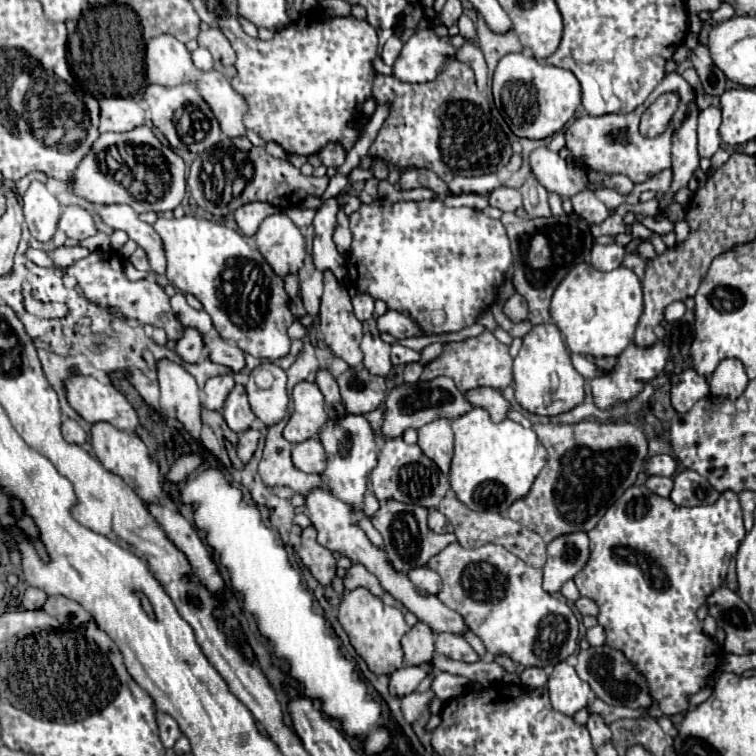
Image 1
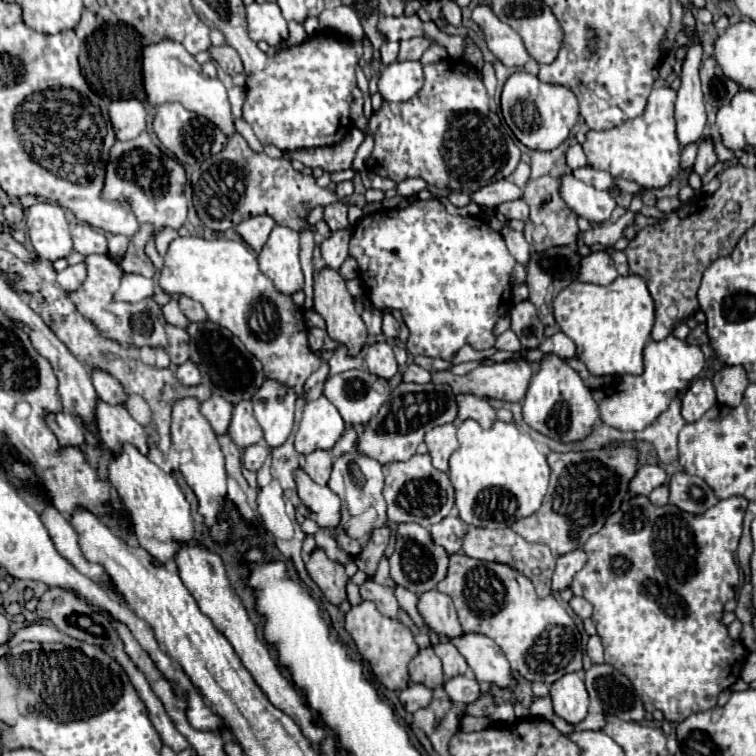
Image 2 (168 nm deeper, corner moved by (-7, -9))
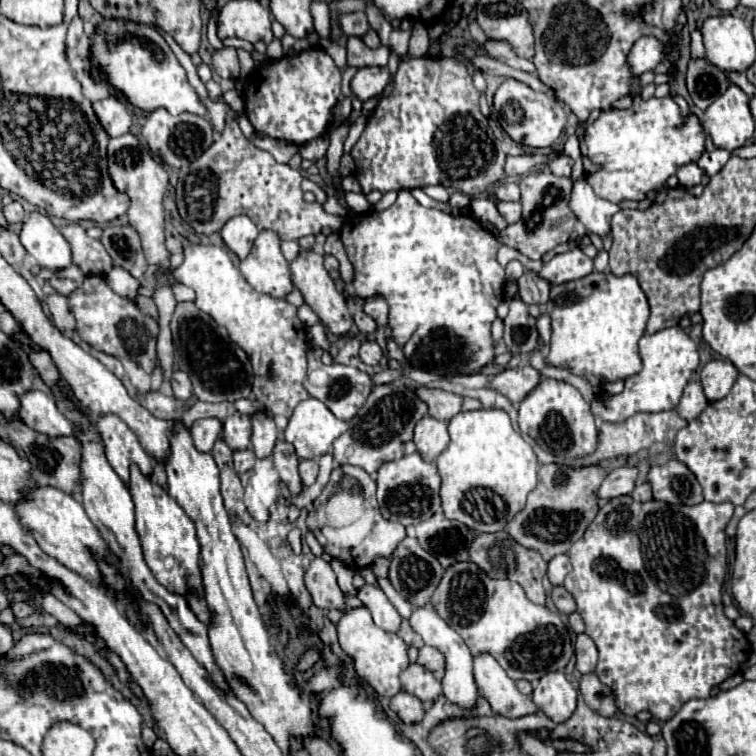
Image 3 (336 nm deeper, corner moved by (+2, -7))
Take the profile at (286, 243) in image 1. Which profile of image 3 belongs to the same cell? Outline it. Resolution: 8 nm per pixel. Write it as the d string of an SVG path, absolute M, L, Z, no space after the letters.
M273 230L259 232L253 250L241 260L239 270L245 280L259 292L285 298L293 290L289 262L281 254L281 240Z

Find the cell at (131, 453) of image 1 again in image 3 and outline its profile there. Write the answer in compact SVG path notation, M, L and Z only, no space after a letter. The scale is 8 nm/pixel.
M131 464L129 468L129 492L135 504L135 528L143 546L143 556L147 566L151 568L153 576L159 584L167 586L167 590L183 594L183 588L187 588L187 580L191 580L191 588L199 588L203 592L201 584L201 572L199 572L199 542L195 538L195 526L189 520L189 516L179 508L179 504L163 490L159 484L153 484L149 476L141 474L137 464Z

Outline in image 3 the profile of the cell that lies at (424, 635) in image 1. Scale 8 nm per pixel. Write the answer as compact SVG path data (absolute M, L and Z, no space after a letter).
M417 662L409 664L399 678L403 690L419 696L419 700L423 702L433 702L441 694L441 682L433 676L431 670L427 670Z

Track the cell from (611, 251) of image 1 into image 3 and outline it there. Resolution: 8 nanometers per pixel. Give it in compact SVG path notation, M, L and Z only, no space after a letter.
M573 248L563 254L555 254L539 272L543 278L551 280L551 284L563 284L569 280L577 280L595 272L593 260L583 254L581 248Z

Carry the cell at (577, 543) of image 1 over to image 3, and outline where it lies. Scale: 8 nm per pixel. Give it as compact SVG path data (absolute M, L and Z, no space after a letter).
M559 554L559 556L555 556L555 558L549 562L549 572L547 572L547 576L549 576L549 580L551 580L553 586L561 586L563 580L565 580L565 576L567 576L569 572L571 572L571 562L569 562L567 554Z

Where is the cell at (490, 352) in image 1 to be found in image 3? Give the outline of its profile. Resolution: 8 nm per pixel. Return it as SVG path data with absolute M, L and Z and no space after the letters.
M525 364L519 368L503 370L495 376L487 376L487 386L507 396L513 404L519 404L523 396L527 396L527 392L531 392L531 388L539 384L539 380L541 380L541 374L533 366Z

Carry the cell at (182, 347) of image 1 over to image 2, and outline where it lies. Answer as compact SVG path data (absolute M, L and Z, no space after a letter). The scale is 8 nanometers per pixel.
M184 362L182 366L178 366L176 370L176 378L182 386L198 386L200 384L200 372L194 366L194 362Z

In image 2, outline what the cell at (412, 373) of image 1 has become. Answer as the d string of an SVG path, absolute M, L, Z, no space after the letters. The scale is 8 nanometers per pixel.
M410 364L410 366L404 370L402 380L404 380L404 382L426 384L426 382L430 382L430 372L428 372L428 370L424 370L424 368L422 368L422 366L418 366L418 364Z

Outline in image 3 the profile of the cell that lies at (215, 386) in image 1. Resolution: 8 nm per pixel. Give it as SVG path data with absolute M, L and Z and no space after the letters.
M201 418L193 422L189 432L199 452L211 452L215 440L221 436L221 422L217 418Z

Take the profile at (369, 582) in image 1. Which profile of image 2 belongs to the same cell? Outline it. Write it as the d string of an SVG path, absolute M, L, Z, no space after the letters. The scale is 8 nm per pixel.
M366 580L362 586L360 586L360 594L362 594L362 600L370 600L376 604L376 608L388 616L388 618L396 618L398 614L398 600L394 596L394 592L386 586L380 586L376 584L374 580Z

